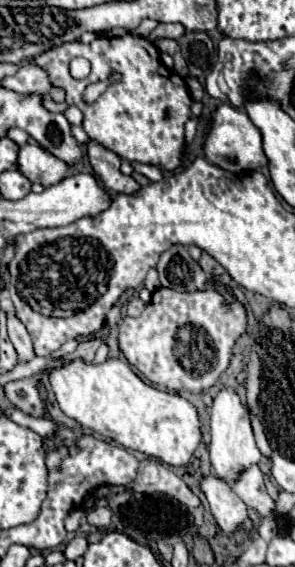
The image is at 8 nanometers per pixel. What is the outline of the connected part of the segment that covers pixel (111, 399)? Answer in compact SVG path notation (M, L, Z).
M78 357L60 367L52 367L48 381L60 409L82 427L98 431L118 445L162 459L168 465L182 467L190 463L202 439L194 405L176 393L172 395L146 385L122 359L88 363Z

